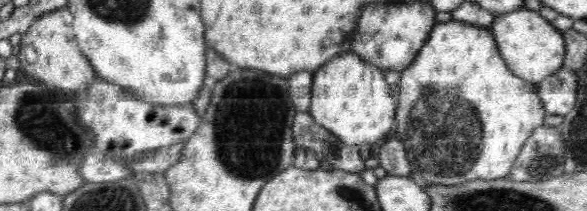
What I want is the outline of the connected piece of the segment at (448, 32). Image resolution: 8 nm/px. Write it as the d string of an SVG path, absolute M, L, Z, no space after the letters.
M452 19L449 22L436 23L429 31L428 38L425 39L424 45L420 48L414 61L401 73L401 80L399 81L399 103L396 110L394 129L397 139L404 144L405 152L410 158L411 171L418 171L430 184L446 186L464 184L467 183L467 181L499 180L500 178L508 177L509 171L514 165L528 137L531 136L531 133L534 132L536 128L544 125L544 118L547 112L543 108L543 102L539 97L539 85L521 78L507 67L503 55L500 54L494 34L486 26L472 25L471 23L456 19Z

